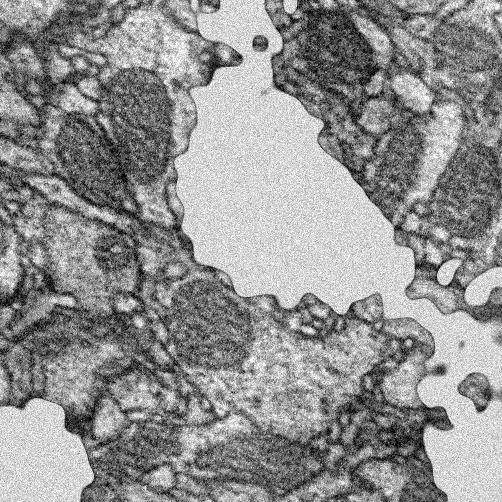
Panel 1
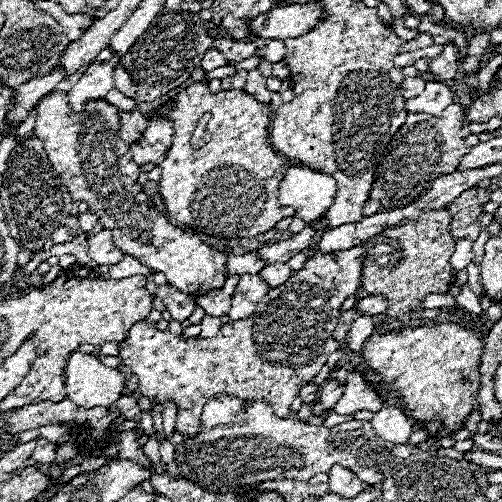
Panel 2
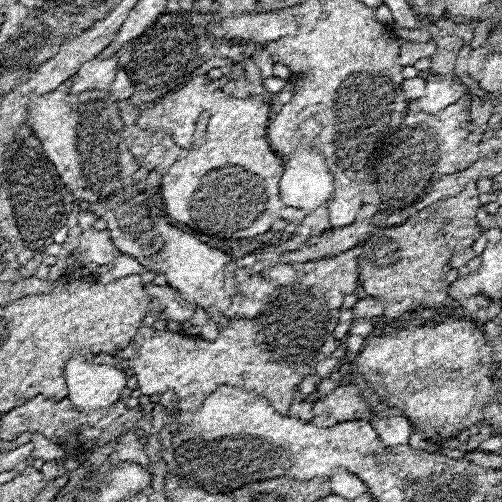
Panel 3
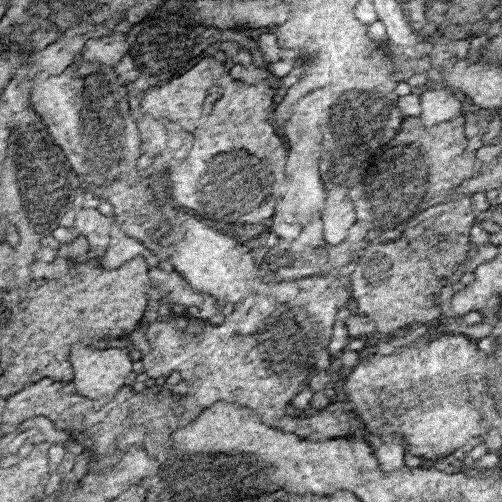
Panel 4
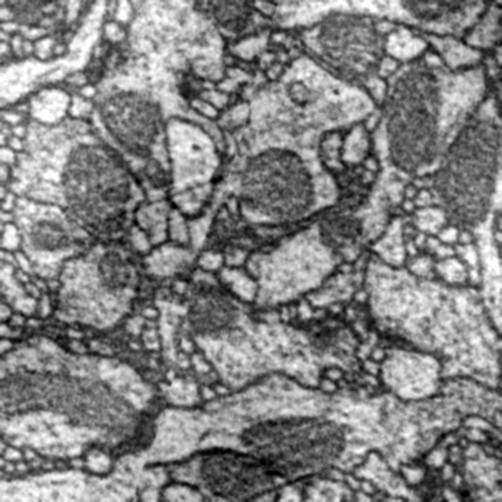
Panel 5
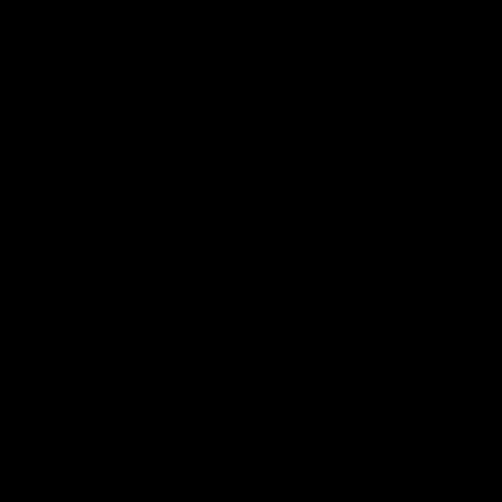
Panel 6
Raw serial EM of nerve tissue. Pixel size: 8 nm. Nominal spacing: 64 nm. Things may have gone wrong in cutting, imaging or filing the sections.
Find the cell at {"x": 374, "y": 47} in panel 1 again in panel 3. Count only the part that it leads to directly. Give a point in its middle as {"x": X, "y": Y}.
{"x": 152, "y": 4}

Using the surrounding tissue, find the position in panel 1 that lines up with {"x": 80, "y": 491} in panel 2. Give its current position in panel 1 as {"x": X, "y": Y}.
{"x": 421, "y": 491}

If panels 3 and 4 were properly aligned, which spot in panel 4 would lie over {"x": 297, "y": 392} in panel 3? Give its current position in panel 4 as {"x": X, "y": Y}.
{"x": 291, "y": 408}

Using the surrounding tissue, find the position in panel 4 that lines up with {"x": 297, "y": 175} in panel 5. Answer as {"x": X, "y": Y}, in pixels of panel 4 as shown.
{"x": 215, "y": 176}

